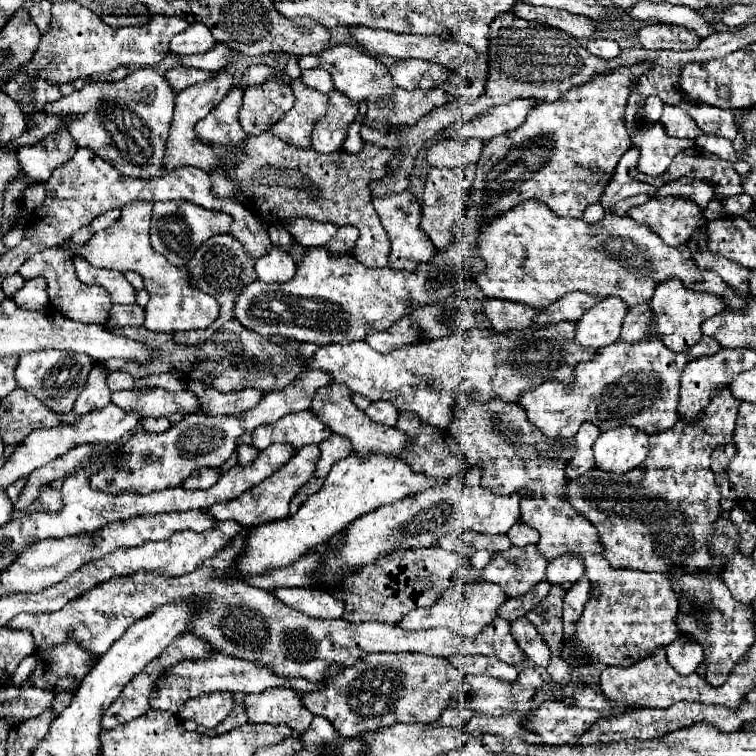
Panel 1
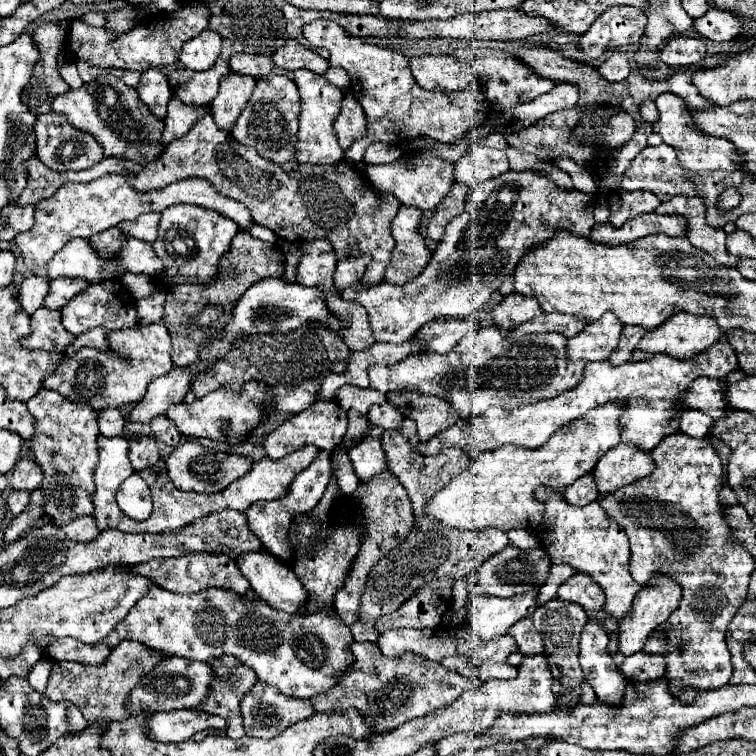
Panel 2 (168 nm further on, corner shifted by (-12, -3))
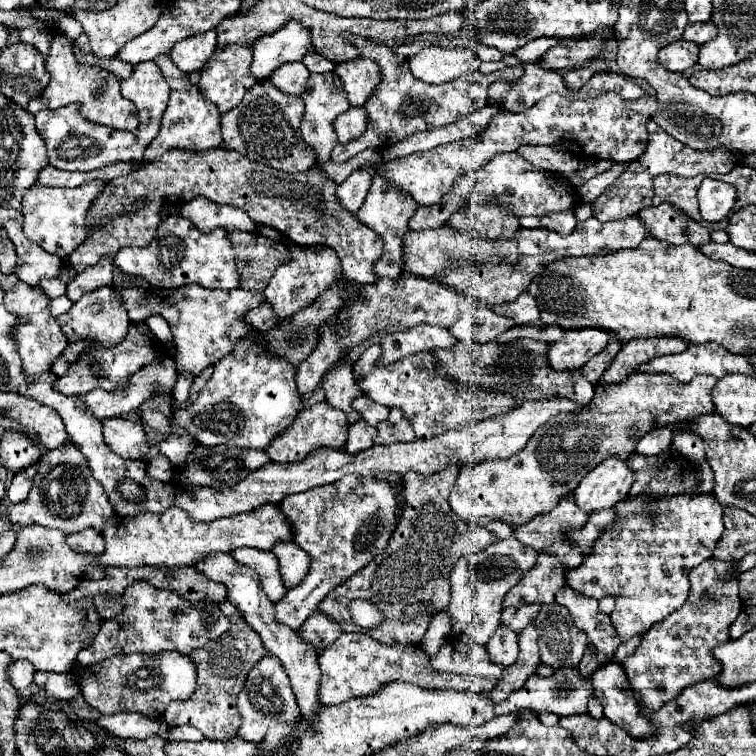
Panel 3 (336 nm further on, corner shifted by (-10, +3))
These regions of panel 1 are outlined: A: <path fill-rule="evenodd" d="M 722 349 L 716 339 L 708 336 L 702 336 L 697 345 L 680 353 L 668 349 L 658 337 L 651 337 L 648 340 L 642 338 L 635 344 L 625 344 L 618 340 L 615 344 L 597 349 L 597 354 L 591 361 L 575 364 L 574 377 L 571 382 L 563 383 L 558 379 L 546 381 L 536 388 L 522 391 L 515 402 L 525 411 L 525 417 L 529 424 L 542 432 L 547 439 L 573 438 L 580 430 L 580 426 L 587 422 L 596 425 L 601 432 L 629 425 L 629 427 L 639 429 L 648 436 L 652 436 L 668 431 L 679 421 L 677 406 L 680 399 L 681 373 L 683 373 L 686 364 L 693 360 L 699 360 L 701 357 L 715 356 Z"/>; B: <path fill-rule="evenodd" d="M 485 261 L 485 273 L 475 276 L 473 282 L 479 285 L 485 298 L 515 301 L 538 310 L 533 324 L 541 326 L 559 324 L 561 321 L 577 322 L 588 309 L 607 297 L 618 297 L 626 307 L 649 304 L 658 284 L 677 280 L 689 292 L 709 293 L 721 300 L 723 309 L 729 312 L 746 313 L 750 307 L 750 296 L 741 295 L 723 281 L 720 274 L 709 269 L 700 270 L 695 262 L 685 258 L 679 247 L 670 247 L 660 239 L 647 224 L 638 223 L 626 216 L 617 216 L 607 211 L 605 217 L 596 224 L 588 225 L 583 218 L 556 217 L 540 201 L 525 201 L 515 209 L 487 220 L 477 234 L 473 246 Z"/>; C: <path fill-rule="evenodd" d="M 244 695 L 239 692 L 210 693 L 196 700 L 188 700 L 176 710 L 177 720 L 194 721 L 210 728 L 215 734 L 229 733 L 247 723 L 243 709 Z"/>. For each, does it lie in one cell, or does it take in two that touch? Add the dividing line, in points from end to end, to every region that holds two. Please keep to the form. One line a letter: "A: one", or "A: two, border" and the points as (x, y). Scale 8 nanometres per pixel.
A: one
B: two, border (601, 299), (587, 292), (574, 291), (560, 297), (538, 311)
C: two, border (232, 694), (234, 706), (213, 730)

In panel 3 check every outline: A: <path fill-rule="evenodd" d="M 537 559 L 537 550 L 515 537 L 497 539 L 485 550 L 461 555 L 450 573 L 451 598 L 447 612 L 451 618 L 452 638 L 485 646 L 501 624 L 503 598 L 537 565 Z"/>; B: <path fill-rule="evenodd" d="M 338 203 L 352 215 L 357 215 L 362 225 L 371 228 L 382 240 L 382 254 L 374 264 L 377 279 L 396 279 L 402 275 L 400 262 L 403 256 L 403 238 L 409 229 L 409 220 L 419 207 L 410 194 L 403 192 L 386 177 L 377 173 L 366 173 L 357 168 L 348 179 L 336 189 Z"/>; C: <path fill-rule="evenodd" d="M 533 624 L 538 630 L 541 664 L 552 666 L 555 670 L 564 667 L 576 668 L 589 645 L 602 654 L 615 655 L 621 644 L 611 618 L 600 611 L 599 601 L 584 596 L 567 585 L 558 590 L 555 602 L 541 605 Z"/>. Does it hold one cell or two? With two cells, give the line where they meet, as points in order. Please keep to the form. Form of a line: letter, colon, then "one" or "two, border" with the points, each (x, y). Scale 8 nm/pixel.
A: one
B: two, border (372, 174), (367, 194), (357, 210), (357, 214)
C: two, border (555, 602), (567, 610), (573, 622), (586, 634), (589, 644)

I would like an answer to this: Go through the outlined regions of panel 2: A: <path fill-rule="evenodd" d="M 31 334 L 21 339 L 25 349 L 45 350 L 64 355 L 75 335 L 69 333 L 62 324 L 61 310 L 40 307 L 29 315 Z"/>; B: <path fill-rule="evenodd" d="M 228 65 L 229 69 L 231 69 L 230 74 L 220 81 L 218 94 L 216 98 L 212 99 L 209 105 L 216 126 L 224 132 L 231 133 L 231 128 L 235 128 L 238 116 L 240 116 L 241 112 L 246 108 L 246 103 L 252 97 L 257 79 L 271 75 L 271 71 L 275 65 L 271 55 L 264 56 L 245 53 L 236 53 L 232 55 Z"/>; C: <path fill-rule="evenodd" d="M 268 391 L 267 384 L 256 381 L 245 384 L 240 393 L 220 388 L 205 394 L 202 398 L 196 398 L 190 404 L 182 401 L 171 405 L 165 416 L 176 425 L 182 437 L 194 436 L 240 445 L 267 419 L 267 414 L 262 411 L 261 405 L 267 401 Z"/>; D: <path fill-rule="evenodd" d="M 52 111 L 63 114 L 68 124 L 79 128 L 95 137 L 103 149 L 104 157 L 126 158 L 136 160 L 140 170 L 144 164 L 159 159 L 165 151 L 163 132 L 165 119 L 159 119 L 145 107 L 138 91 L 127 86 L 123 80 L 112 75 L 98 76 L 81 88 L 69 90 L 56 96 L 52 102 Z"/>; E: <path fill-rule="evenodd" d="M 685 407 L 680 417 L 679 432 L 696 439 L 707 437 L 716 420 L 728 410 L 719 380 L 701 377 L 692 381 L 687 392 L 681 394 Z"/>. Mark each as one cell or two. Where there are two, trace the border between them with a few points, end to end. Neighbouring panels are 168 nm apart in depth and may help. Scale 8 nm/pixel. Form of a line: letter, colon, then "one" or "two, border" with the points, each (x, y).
A: one
B: two, border (230, 71), (238, 74), (249, 74), (257, 78)
C: one
D: one
E: two, border (685, 409), (697, 408), (705, 412), (714, 421)

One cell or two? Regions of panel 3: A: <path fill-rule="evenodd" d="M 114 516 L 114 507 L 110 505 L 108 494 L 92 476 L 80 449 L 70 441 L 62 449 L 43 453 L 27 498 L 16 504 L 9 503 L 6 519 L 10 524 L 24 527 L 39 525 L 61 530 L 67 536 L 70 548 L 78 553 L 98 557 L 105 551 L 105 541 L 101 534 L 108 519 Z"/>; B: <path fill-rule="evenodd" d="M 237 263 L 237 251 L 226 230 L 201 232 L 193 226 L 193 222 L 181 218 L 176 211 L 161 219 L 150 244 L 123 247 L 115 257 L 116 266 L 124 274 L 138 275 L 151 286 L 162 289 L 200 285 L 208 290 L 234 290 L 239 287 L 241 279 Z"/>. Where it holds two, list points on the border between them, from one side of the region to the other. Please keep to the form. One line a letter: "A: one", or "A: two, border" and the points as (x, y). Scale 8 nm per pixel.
A: two, border (100, 534), (93, 528), (88, 527), (78, 532), (70, 533), (67, 536)
B: one

